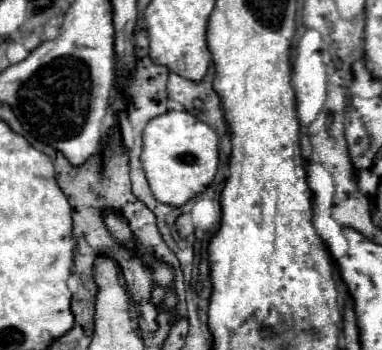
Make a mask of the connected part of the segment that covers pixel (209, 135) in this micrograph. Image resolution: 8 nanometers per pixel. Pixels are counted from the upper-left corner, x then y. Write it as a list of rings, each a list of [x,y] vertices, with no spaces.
[[[169,110],[161,116],[155,116],[145,126],[143,152],[140,157],[153,196],[157,196],[157,200],[161,200],[163,204],[183,206],[187,200],[203,192],[217,172],[217,146],[217,132],[189,112]]]

